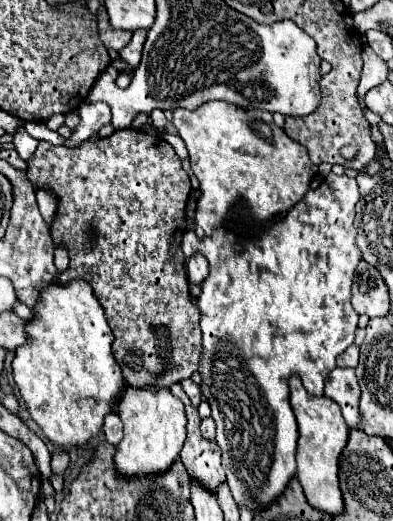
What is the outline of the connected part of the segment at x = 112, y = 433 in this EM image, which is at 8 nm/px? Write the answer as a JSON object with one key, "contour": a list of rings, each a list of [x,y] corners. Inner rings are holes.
{"contour":[[[116,412],[108,414],[106,420],[104,420],[104,426],[102,426],[102,432],[104,432],[104,438],[110,442],[110,444],[118,444],[122,440],[122,420]]]}

